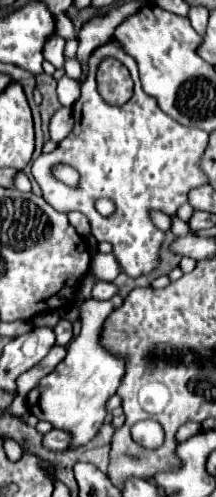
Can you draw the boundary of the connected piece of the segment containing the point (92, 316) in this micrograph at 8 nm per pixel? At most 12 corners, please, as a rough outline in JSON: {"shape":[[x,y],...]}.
{"shape":[[122,296],[84,300],[66,358],[28,410],[88,444],[126,362],[100,344]]}

